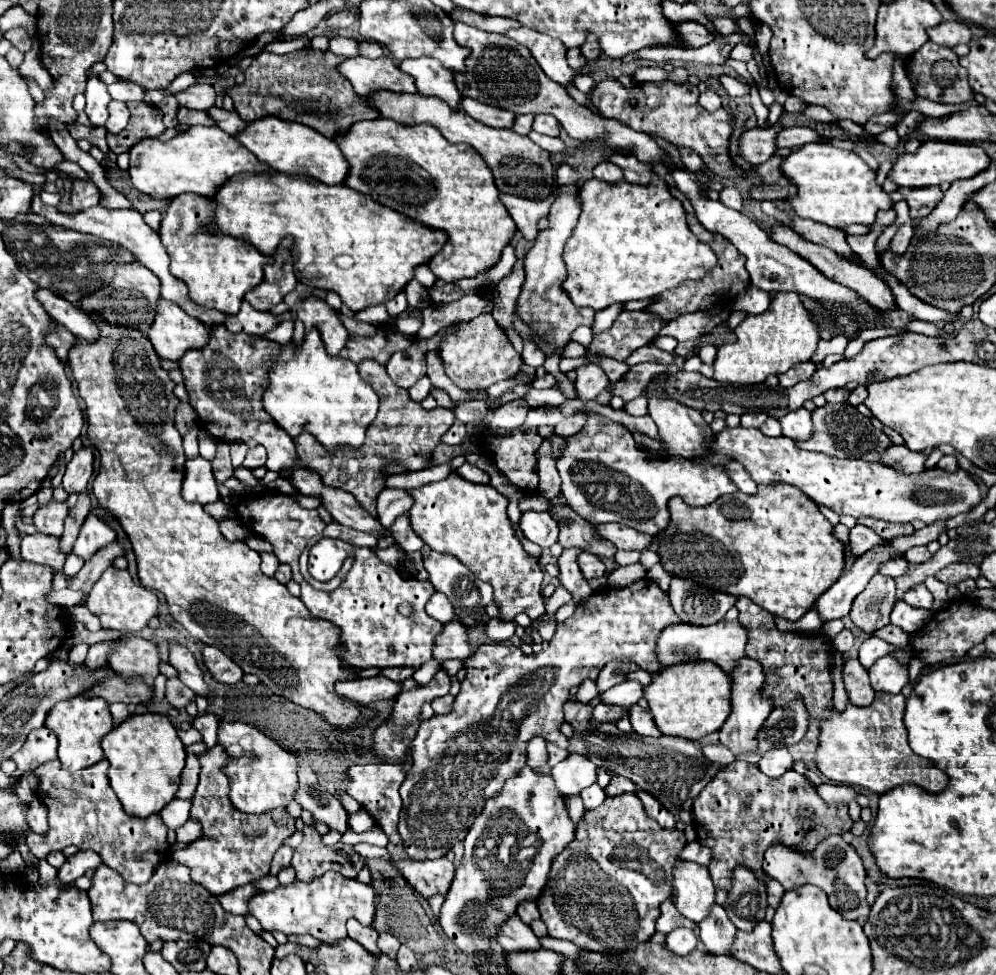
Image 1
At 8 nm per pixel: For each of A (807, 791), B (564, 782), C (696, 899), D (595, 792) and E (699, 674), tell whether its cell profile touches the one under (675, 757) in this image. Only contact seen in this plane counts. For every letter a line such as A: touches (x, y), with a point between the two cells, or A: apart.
A: touches (702, 788)
B: touches (581, 753)
C: apart
D: apart
E: touches (679, 737)

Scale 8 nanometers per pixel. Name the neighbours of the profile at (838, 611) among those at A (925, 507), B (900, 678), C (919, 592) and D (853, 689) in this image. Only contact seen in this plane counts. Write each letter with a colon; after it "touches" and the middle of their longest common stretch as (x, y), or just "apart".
A: touches (936, 520)
B: apart
C: apart
D: apart

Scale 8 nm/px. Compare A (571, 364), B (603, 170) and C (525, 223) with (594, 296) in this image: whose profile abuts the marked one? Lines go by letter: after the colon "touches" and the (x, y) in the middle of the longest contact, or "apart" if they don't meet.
A: apart
B: touches (606, 181)
C: apart

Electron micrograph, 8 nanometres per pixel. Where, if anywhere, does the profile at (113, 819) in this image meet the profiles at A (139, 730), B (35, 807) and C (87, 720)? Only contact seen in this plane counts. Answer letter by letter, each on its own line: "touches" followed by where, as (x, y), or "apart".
A: touches (120, 800)
B: touches (47, 817)
C: touches (76, 770)

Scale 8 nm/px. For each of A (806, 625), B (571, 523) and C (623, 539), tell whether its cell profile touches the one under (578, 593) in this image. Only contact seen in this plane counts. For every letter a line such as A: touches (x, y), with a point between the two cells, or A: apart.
A: apart
B: touches (573, 547)
C: apart

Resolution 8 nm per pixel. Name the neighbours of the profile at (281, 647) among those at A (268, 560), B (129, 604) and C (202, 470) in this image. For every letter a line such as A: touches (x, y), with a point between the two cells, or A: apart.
A: touches (261, 569)
B: touches (147, 587)
C: touches (181, 489)

